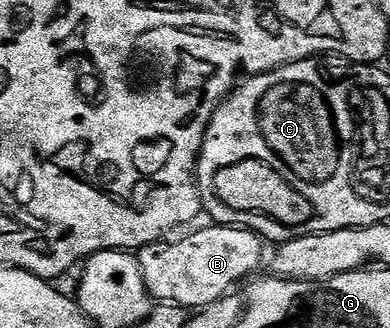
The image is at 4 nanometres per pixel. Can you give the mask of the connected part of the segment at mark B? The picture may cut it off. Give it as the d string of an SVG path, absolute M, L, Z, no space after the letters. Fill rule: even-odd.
M207 224L196 234L187 234L176 242L171 241L160 240L137 251L141 276L156 303L172 302L188 308L213 304L232 293L242 278L250 279L256 273L254 270L263 258L265 247L264 239L252 230L218 224Z

